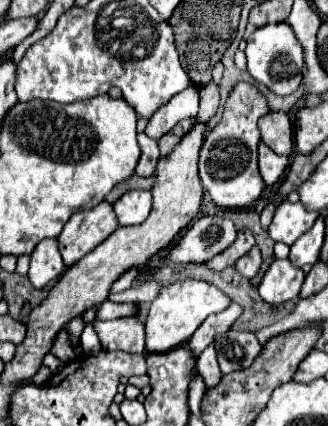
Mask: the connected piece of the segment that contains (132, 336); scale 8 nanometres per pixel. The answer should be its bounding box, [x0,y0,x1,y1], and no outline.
[93,318,145,354]

